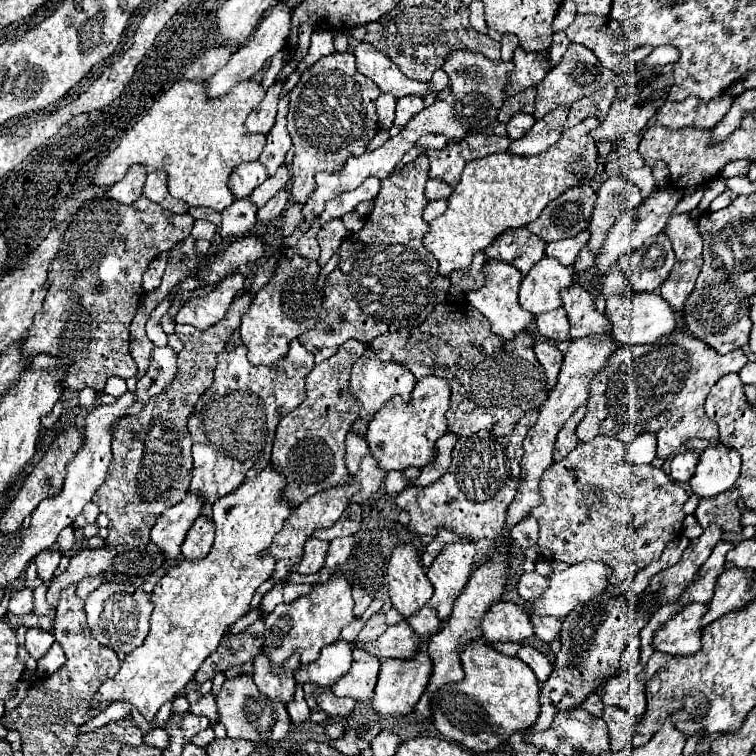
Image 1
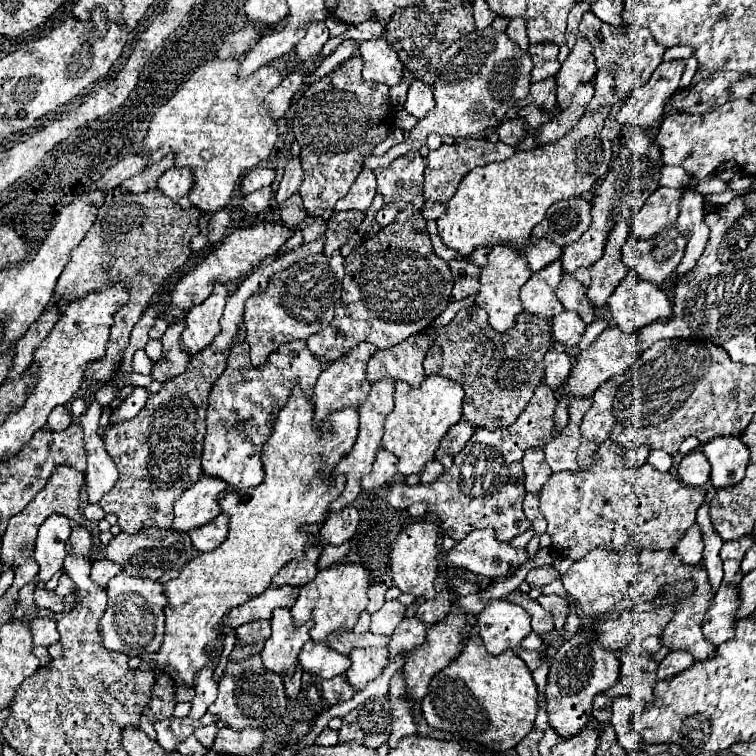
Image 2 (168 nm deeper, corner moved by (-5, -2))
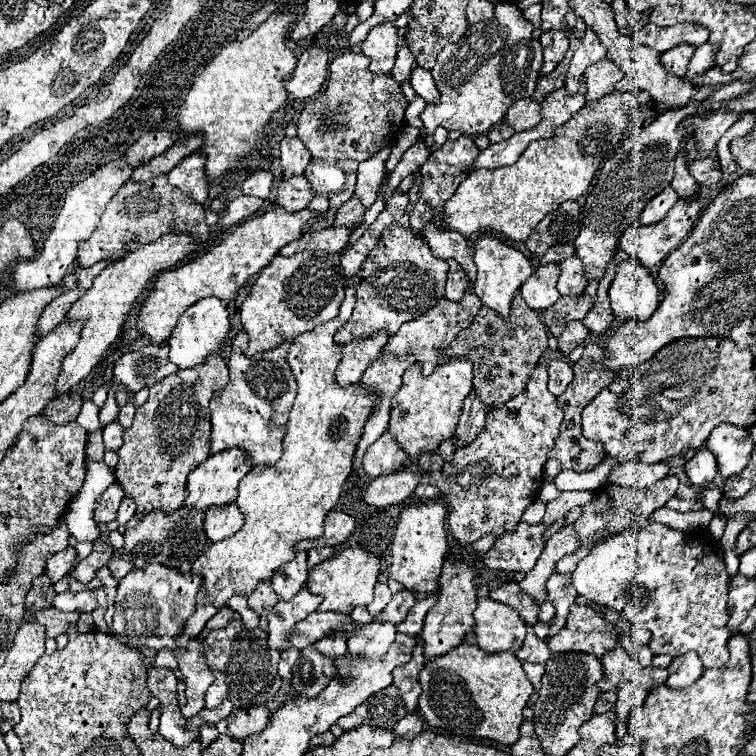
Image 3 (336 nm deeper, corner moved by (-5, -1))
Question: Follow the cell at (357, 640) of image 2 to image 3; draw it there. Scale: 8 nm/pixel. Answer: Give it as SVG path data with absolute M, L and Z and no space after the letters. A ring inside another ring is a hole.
M314 611L304 621L300 621L300 625L294 625L292 637L288 637L288 641L292 643L292 647L304 649L304 647L312 645L314 641L322 639L324 635L332 633L334 629L346 629L346 635L350 637L356 627L358 625L348 615Z

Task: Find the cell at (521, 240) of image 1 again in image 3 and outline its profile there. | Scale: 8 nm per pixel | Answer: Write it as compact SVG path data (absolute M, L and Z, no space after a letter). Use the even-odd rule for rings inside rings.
M566 243L566 245L554 245L554 247L550 247L548 253L540 259L540 263L542 263L542 265L546 265L546 263L560 263L560 261L572 257L574 253L576 253L576 249L574 249L572 243Z

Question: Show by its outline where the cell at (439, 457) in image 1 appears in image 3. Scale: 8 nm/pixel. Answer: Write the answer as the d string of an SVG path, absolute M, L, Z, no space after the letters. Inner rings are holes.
M472 391L470 397L464 401L462 413L460 413L460 421L456 427L456 437L458 437L458 447L468 445L486 425L486 405L476 397L476 393Z

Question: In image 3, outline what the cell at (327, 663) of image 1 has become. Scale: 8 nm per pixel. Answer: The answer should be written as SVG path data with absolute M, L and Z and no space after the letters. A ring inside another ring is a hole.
M336 631L336 633L332 633L332 637L322 637L322 639L316 641L314 645L316 645L326 657L336 659L336 657L342 657L342 655L346 653L346 639L348 639L348 637L344 637L344 633Z

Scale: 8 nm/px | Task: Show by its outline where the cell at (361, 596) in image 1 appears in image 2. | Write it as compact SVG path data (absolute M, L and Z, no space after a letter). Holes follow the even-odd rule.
M374 584L368 588L368 598L370 598L368 608L366 608L368 614L374 614L376 610L380 610L380 606L384 604L384 594L386 594L386 588L380 584Z

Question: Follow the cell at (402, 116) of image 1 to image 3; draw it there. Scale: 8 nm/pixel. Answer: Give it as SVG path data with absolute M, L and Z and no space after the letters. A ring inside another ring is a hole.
M416 67L416 69L412 71L410 83L412 83L412 89L414 89L422 99L426 99L428 103L438 101L440 93L438 93L438 89L436 89L436 83L434 83L430 71L426 71L426 69L422 69L422 67Z

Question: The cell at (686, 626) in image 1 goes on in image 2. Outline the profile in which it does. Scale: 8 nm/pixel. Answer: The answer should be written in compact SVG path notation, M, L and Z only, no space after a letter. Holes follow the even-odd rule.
M720 584L718 592L714 594L712 604L706 610L704 616L704 636L712 646L720 646L728 638L734 636L734 624L736 624L736 606L738 606L738 592L736 586Z

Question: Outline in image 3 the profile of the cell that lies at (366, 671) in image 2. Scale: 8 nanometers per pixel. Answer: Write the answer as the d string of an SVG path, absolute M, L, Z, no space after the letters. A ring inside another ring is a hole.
M374 619L368 625L360 625L360 633L354 633L348 639L348 651L354 655L364 655L374 661L384 655L384 649L392 645L396 637L396 627L390 621Z

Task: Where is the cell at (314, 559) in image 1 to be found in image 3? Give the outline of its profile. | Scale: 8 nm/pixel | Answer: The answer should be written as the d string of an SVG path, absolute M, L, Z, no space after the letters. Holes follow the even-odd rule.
M298 551L296 557L286 563L284 567L276 569L272 577L272 587L282 601L290 601L308 581L308 565L306 565L306 551Z

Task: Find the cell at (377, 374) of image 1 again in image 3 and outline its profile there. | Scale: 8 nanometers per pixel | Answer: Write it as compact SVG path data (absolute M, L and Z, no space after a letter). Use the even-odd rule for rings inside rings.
M466 293L466 297L462 301L448 301L442 299L438 305L434 305L428 313L424 313L418 319L412 319L408 323L404 323L396 335L390 337L388 345L384 347L384 353L394 353L394 355L406 355L406 353L414 353L416 359L422 363L424 375L430 375L434 371L434 367L438 365L438 359L442 355L442 351L458 337L458 333L462 329L466 329L466 325L472 325L476 313L480 311L482 303L474 293Z

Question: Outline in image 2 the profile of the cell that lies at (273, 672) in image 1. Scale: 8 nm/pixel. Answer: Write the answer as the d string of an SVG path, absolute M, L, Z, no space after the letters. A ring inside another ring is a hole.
M280 608L272 614L272 636L266 640L262 650L262 662L266 670L280 674L282 678L292 678L298 666L298 654L302 646L310 640L310 624L296 628L290 618L288 608Z

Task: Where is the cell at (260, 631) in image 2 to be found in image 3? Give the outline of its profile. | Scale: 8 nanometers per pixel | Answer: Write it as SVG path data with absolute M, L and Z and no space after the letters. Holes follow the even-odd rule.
M262 581L254 593L248 597L248 605L256 615L268 615L272 607L280 601L280 597L272 591L272 581Z

